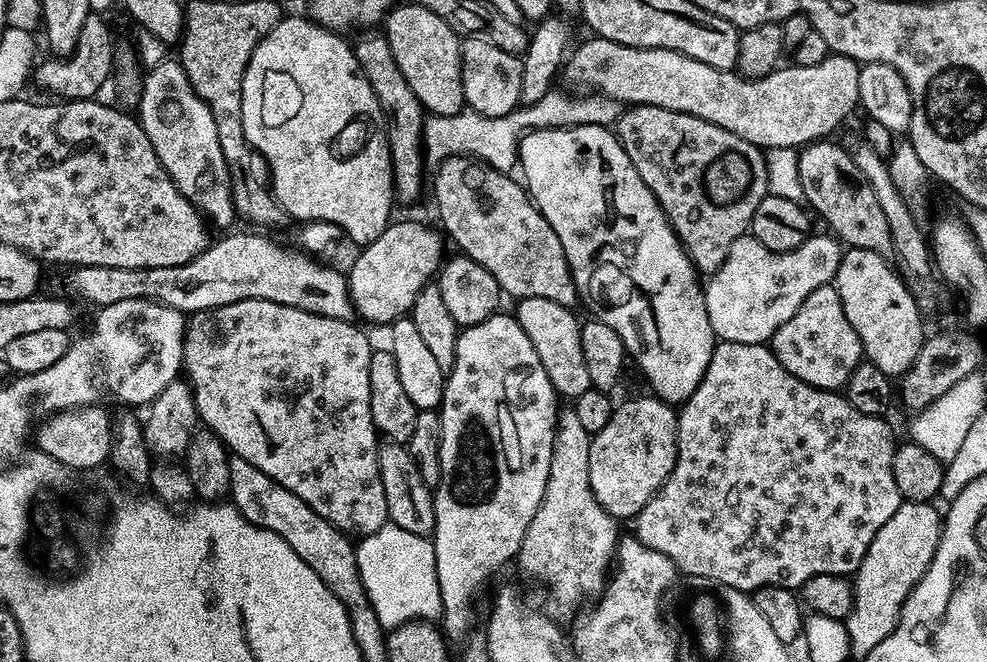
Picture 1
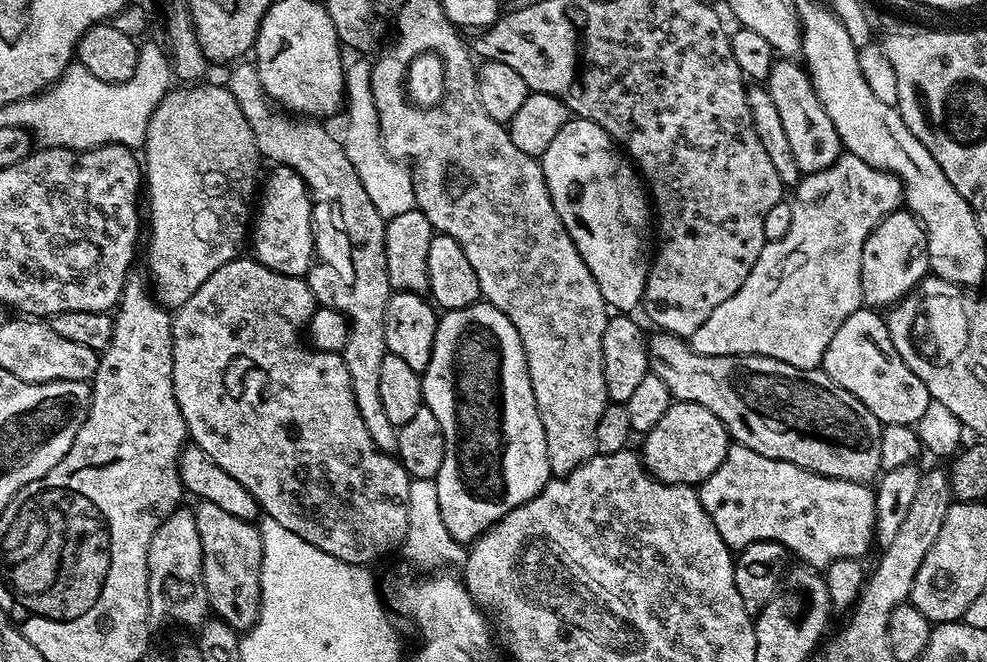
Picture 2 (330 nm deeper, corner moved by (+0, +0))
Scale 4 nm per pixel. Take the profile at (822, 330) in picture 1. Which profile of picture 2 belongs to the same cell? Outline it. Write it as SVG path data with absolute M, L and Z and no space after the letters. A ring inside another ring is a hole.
M862 306L834 333L830 338L830 346L826 346L826 354L822 370L842 390L854 394L874 414L874 418L885 424L915 424L926 414L926 406L932 404L930 390L926 390L926 382L902 362L902 354L894 350L894 342L890 338L888 321L879 311Z

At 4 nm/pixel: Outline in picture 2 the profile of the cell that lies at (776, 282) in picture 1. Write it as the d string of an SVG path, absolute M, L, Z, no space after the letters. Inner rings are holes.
M844 154L826 170L807 173L795 185L794 192L796 197L790 200L794 219L790 221L790 230L786 230L786 238L767 241L762 254L758 254L758 262L754 262L754 270L746 274L746 282L694 330L690 343L698 354L765 356L799 368L820 368L826 346L830 346L838 326L864 304L862 246L866 246L866 238L891 212L901 211L902 182L892 172L871 168L862 158Z

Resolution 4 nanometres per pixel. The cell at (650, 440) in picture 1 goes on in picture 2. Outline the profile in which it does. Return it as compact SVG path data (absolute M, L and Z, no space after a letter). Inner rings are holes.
M678 400L658 418L658 424L643 433L644 448L642 459L648 473L656 480L667 484L703 484L726 458L730 447L730 437L726 426L717 416L710 414L706 406L694 402Z

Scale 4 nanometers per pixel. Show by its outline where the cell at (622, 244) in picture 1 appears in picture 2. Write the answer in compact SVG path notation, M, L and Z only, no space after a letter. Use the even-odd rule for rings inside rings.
M569 118L562 130L554 134L554 142L546 146L539 161L554 210L558 210L562 226L566 226L578 254L582 254L582 262L586 262L590 274L594 274L594 282L598 282L609 309L620 314L631 313L631 308L639 309L644 298L650 257L654 252L654 212L645 181L631 159L621 151L612 135L602 130L602 126L589 120Z

